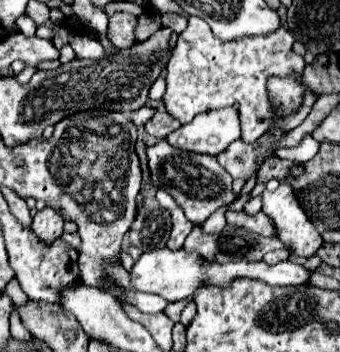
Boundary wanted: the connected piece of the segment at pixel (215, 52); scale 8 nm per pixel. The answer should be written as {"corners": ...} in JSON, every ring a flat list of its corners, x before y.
{"corners":[[190,17,186,31,178,35,178,45,166,65,166,95,164,103,168,113,180,123,190,123,196,115,216,111,224,107,236,107,242,117,242,139,252,143,266,129,272,127,268,121,270,101,266,97,268,75,288,75,304,69,304,59,292,51,294,37,288,29,280,27,270,35,242,37,236,41,220,41,210,31,210,25,200,17]]}

